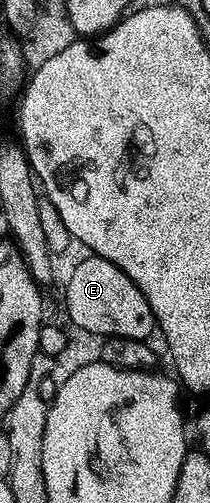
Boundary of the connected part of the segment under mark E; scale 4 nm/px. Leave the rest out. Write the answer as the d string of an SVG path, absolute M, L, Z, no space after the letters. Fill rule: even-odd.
M94 254L89 259L79 263L71 278L66 280L65 287L67 287L65 293L67 315L77 328L87 333L101 335L100 337L113 335L131 337L132 340L148 340L151 337L149 335L153 331L156 332L156 319L143 291L131 281L131 277L127 277L113 262L107 261L101 255Z

